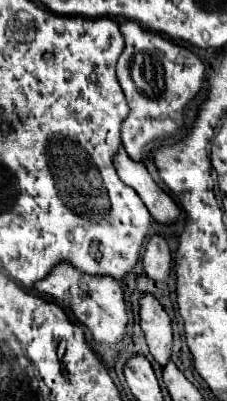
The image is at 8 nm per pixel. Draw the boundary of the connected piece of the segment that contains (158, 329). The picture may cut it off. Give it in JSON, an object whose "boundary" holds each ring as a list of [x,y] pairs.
{"boundary":[[[143,294],[139,298],[139,318],[141,318],[141,330],[145,334],[149,352],[159,364],[165,364],[171,354],[171,320],[159,300],[151,294]]]}

